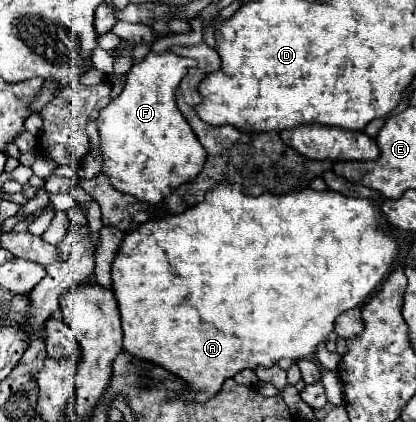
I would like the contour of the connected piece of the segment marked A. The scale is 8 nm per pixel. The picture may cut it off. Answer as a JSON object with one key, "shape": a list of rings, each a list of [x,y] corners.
{"shape":[[[220,182],[212,190],[206,192],[204,202],[188,208],[182,214],[176,216],[164,216],[164,218],[150,218],[132,232],[124,234],[124,240],[116,252],[116,258],[112,262],[112,290],[118,300],[120,316],[122,316],[122,330],[124,330],[124,350],[132,354],[134,358],[154,362],[162,368],[166,368],[170,374],[182,378],[186,382],[186,390],[182,398],[188,398],[192,402],[206,402],[208,398],[216,396],[224,384],[224,380],[232,378],[244,368],[256,370],[258,366],[270,368],[280,358],[292,358],[300,360],[316,352],[316,346],[326,340],[326,336],[334,330],[334,320],[354,306],[360,306],[386,278],[386,270],[392,266],[398,244],[392,236],[392,226],[380,228],[380,216],[378,216],[380,202],[364,200],[364,198],[352,198],[344,196],[340,192],[316,192],[312,188],[286,194],[286,196],[272,196],[272,194],[260,194],[260,196],[246,196],[242,194],[242,186],[238,184],[226,184]]]}

